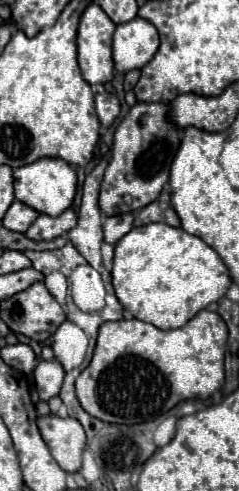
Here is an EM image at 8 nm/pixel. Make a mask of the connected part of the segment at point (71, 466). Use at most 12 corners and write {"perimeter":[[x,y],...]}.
{"perimeter":[[41,417],[39,431],[67,473],[83,461],[85,431],[77,419]]}

